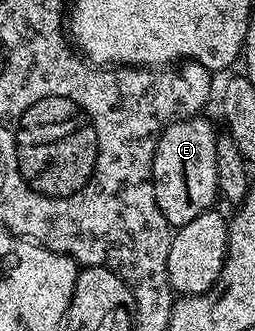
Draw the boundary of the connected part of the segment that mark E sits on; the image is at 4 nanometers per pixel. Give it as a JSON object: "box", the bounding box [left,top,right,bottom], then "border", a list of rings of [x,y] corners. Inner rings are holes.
{"box":[152,115,218,227],"border":[[[204,115],[177,119],[167,125],[154,151],[152,186],[154,199],[168,220],[169,225],[179,227],[209,212],[218,201],[218,172],[215,167],[215,143],[218,136],[213,122]]]}

